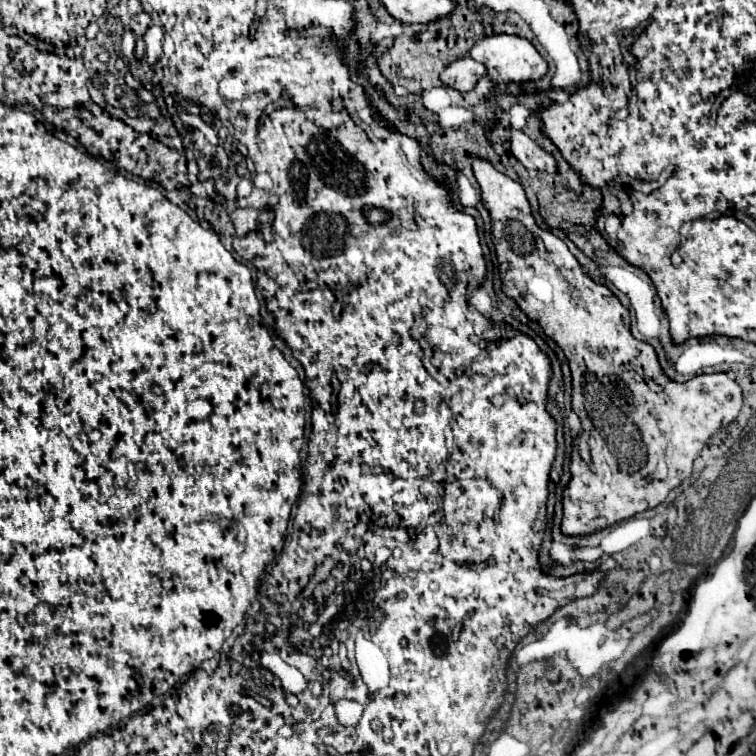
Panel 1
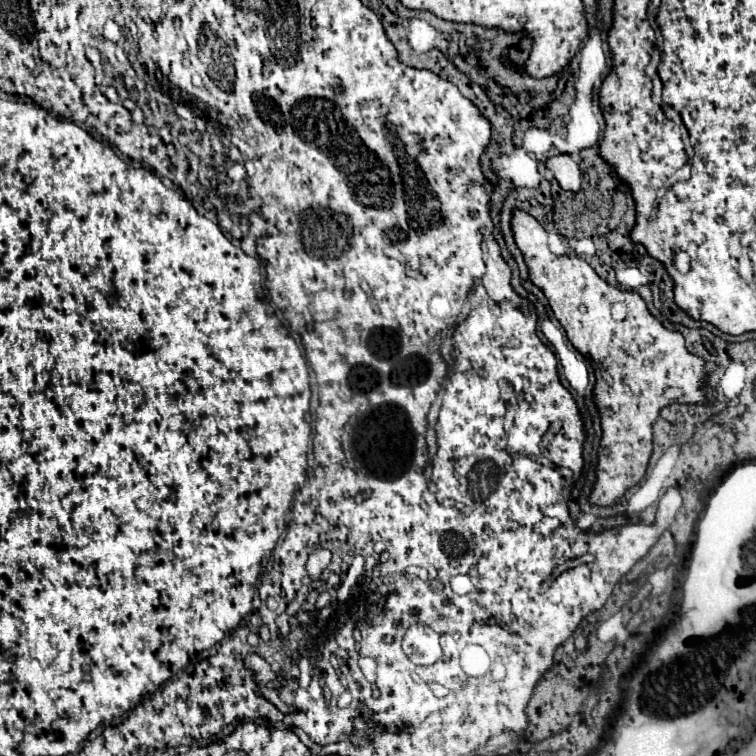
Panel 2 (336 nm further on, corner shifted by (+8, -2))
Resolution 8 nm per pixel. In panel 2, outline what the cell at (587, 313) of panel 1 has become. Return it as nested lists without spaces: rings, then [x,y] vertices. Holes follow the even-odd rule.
[[[514,212],[512,218],[512,230],[518,248],[524,254],[526,266],[530,268],[530,280],[542,288],[546,294],[552,312],[556,314],[558,322],[564,326],[568,340],[572,346],[590,360],[596,376],[596,386],[594,386],[594,400],[600,410],[602,418],[602,442],[600,442],[600,452],[598,452],[598,468],[596,468],[596,484],[592,490],[592,504],[598,506],[612,506],[616,500],[634,484],[638,484],[644,478],[648,458],[652,454],[652,424],[658,416],[658,412],[672,404],[680,402],[674,396],[670,396],[672,390],[680,390],[682,402],[710,402],[714,400],[710,396],[710,390],[704,388],[704,360],[690,354],[684,346],[684,336],[678,330],[668,330],[662,326],[658,318],[650,314],[646,308],[644,300],[636,292],[622,292],[608,282],[604,282],[592,266],[578,258],[578,256],[556,256],[550,252],[548,242],[546,242],[546,230],[538,224],[536,218],[528,216],[526,212]],[[614,302],[624,302],[626,304],[626,318],[624,320],[614,320],[610,310]]]

